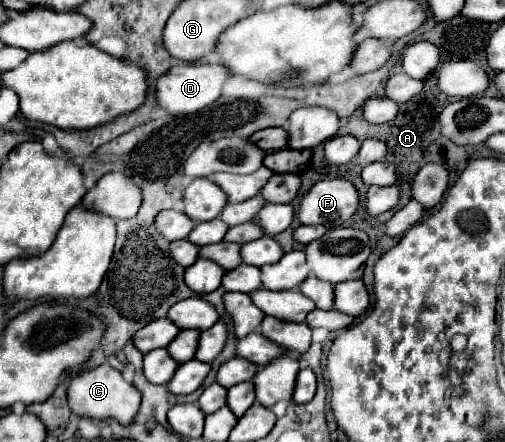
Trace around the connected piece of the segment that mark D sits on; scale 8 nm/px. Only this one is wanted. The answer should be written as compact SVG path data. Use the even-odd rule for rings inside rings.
M179 64L167 70L163 76L157 78L157 106L169 114L193 114L205 106L211 106L221 96L221 86L231 74L221 64Z

